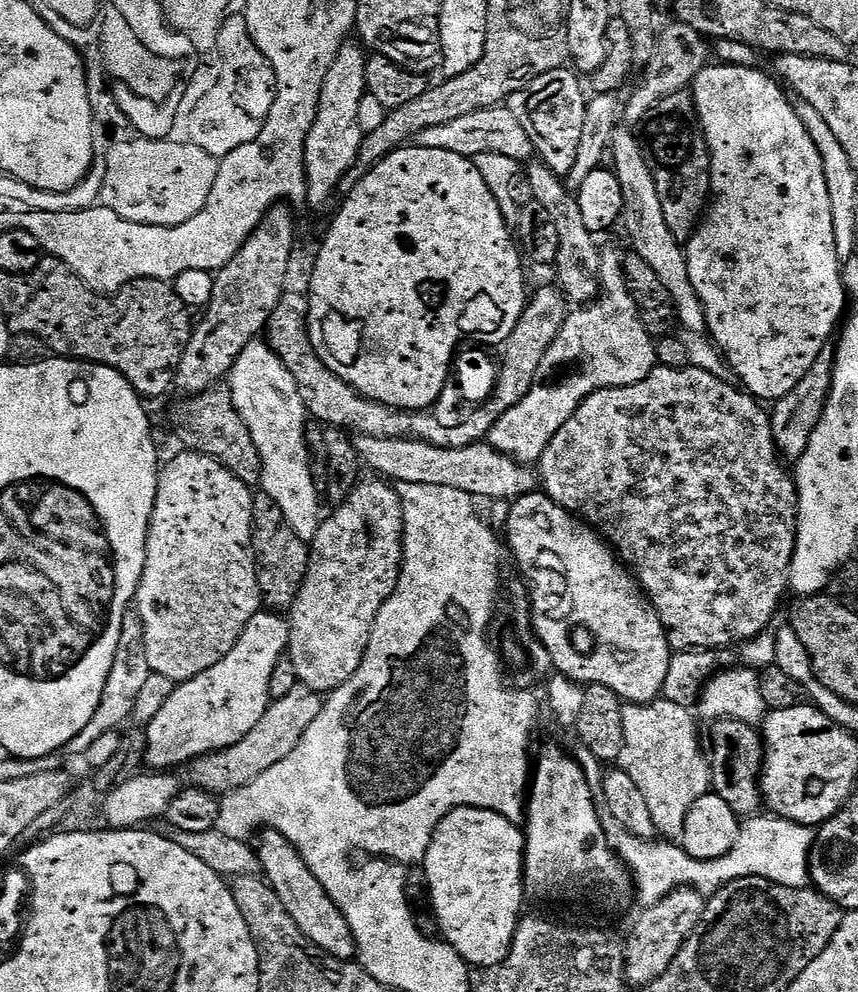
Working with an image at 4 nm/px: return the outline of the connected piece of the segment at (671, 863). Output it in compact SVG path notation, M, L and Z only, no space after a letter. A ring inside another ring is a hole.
M607 812L601 815L601 822L608 844L631 872L634 886L636 884L638 888L638 898L646 908L660 903L682 885L696 885L703 889L716 888L734 880L736 882L744 880L744 872L762 870L762 868L744 868L742 862L752 862L752 860L744 860L744 852L737 852L735 848L721 859L697 860L675 843L634 835Z

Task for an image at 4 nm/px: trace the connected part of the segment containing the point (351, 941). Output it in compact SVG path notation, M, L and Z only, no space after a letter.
M268 830L263 835L259 867L268 864L267 872L272 872L270 880L276 880L274 888L280 888L278 898L284 896L282 906L290 914L290 918L294 918L300 933L306 937L313 949L319 950L323 955L333 956L335 960L355 961L358 937L340 913L340 907L326 894L320 877L304 867L304 859L282 834Z

